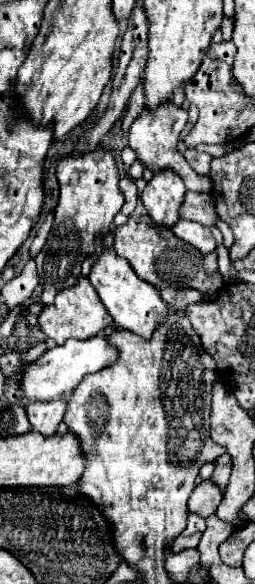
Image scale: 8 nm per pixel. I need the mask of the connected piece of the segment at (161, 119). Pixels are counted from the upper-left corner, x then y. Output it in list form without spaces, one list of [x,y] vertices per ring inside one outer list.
[[[167,100],[165,104],[157,106],[155,110],[149,110],[149,108],[143,108],[143,112],[135,118],[131,130],[129,130],[129,146],[137,152],[137,158],[143,160],[147,164],[149,170],[157,172],[157,170],[163,170],[163,168],[171,168],[175,170],[185,186],[193,192],[207,192],[207,182],[205,178],[201,178],[185,160],[185,156],[177,150],[177,140],[175,136],[181,136],[183,128],[187,124],[187,110],[181,110],[179,106],[173,104],[173,100]]]

